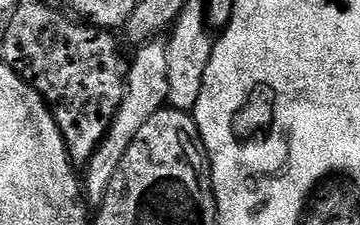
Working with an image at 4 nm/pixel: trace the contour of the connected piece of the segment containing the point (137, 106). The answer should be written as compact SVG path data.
M162 40L148 41L134 50L135 58L130 58L125 78L123 98L115 118L107 129L107 136L97 147L97 151L86 162L87 177L82 178L81 185L85 190L85 201L88 206L97 207L103 202L105 191L109 191L109 183L113 183L113 175L117 175L117 167L121 167L121 159L125 159L125 151L129 151L129 143L137 139L137 131L157 115L157 111L168 104L169 64L167 46Z

